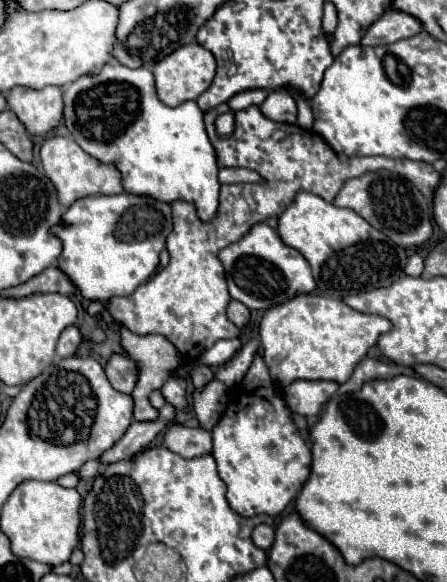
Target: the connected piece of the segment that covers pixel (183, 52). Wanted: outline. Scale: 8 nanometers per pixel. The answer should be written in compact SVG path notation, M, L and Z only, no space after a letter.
M194 42L194 44L186 44L186 46L178 48L176 52L166 56L164 60L160 60L154 66L152 74L156 78L156 90L158 90L160 102L174 108L186 100L196 100L202 92L206 92L210 88L214 74L216 74L216 60L206 48L202 48L200 44Z

